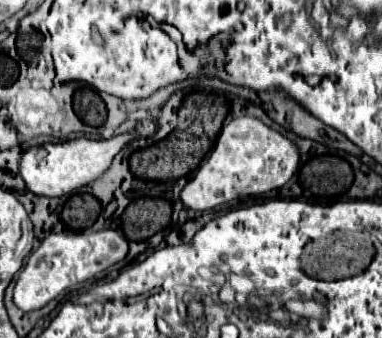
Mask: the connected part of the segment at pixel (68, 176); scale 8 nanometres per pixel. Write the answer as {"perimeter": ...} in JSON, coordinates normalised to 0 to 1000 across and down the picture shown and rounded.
{"perimeter":[[[377,358],[351,388],[306,399],[283,417],[277,411],[246,417],[246,411],[204,405],[204,411],[168,417],[168,423],[115,423],[99,435],[79,435],[52,470],[52,518],[68,536],[68,553],[94,577],[120,577],[120,583],[183,577],[199,559],[246,536],[262,512],[272,512],[288,494],[293,470],[330,423],[340,423],[351,405],[393,405],[408,393],[408,382],[414,370],[403,358]]]}

